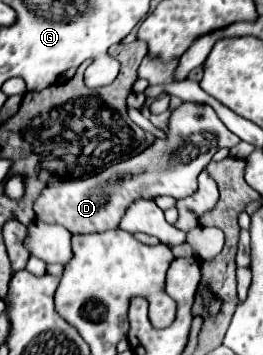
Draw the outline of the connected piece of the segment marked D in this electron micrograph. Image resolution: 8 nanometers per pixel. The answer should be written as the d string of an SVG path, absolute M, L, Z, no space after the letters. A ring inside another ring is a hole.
M181 103L171 111L163 139L155 139L147 149L133 155L131 159L103 169L99 173L99 179L97 175L72 181L67 178L45 187L35 201L35 215L39 221L63 225L73 235L103 233L107 229L115 229L119 227L119 221L129 205L137 199L155 201L161 195L183 199L195 193L197 177L207 167L213 153L219 147L231 149L239 141L241 139L223 125L213 107L201 103Z

